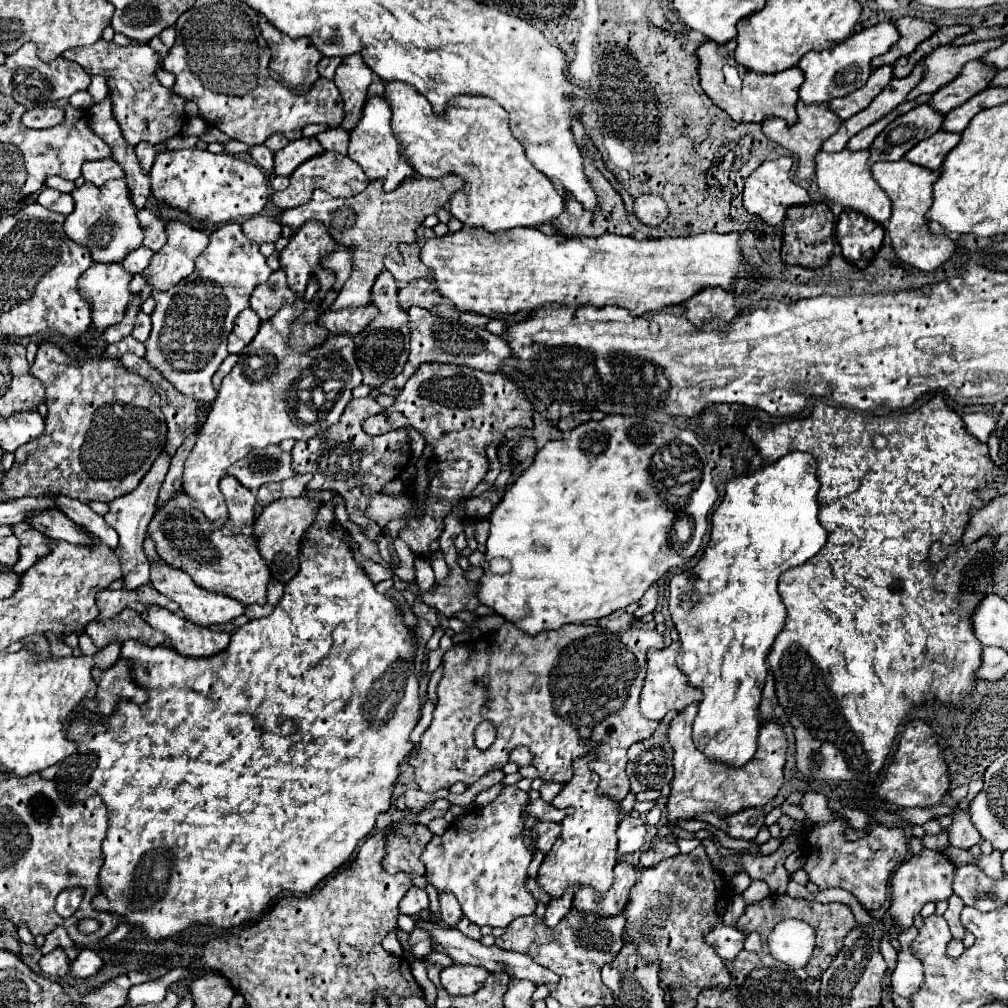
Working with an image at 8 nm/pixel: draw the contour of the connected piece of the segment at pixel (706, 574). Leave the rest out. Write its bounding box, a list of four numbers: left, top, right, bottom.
[669,451,827,765]

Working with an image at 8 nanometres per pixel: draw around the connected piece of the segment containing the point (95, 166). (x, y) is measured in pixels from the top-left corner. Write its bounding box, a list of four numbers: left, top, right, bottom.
[83,159,123,185]

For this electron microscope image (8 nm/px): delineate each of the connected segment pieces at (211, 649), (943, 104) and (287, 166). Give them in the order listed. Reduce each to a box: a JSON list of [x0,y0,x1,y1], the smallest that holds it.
[[141,605,229,657],[929,59,997,113],[275,137,323,177]]

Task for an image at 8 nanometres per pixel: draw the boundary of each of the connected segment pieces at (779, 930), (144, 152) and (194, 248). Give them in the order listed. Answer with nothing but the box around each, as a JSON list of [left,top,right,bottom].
[[767,919,815,969],[135,143,157,171],[145,221,209,291]]

